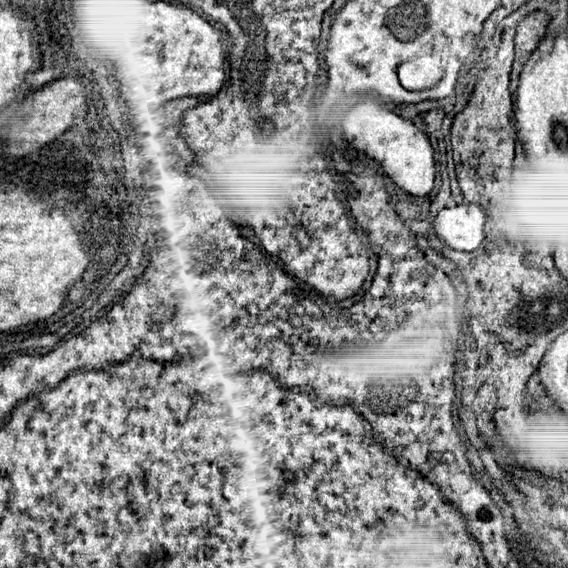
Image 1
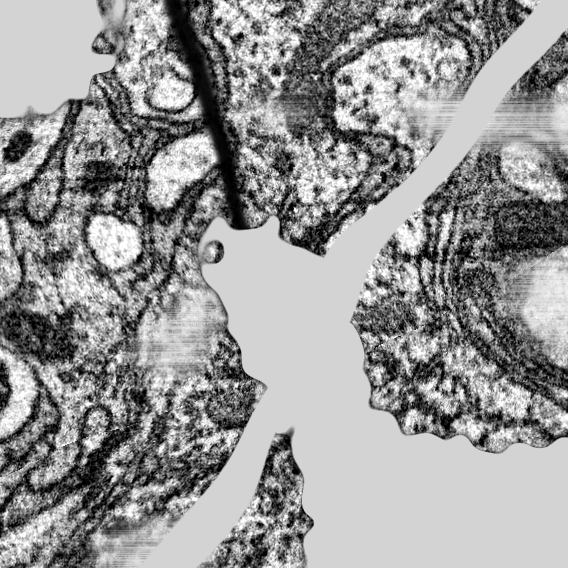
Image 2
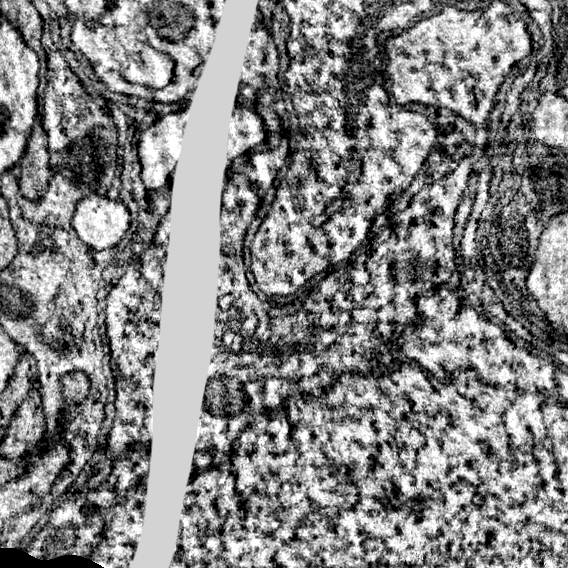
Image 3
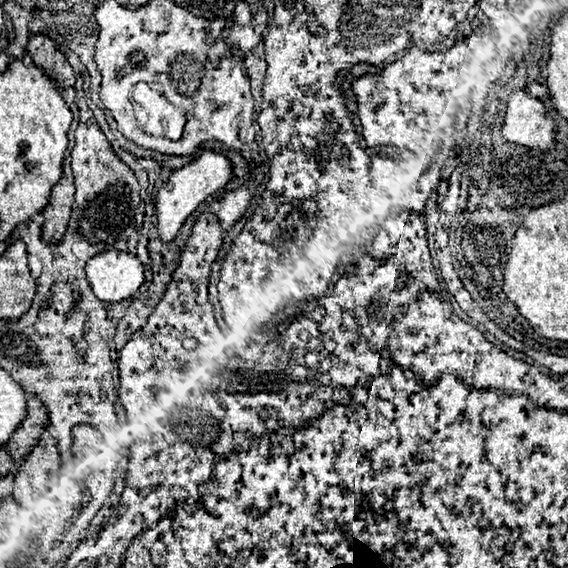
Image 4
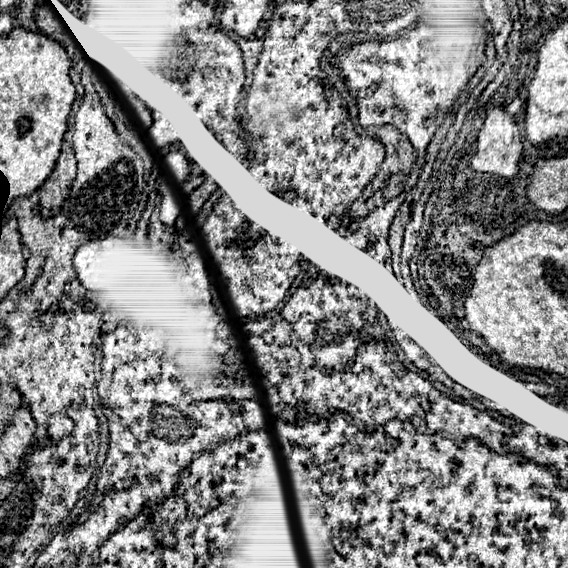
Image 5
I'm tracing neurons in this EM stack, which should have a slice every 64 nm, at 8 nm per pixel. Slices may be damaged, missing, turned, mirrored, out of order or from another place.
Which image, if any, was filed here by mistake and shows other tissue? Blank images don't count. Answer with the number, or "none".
none

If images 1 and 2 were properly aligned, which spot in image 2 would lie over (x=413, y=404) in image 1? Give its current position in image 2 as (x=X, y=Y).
(x=211, y=418)

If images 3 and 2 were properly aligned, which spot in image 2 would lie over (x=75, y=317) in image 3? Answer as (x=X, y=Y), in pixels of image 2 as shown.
(x=96, y=348)

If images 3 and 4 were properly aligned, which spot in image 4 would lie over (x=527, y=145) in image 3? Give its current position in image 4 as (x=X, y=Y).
(x=501, y=147)

